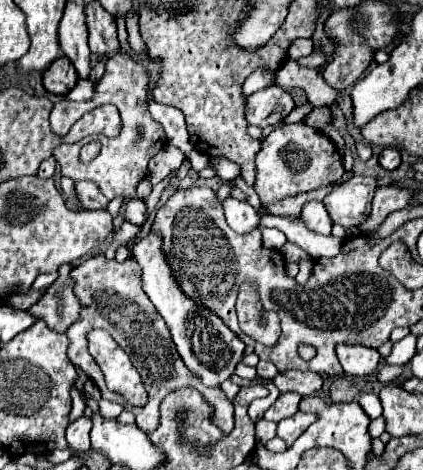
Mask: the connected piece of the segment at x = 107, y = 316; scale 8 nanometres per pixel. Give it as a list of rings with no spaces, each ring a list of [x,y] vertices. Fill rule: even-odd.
[[[97,254],[93,258],[85,260],[83,264],[73,266],[69,276],[73,280],[73,292],[75,292],[77,300],[81,302],[79,320],[75,320],[67,330],[67,336],[71,340],[71,344],[69,344],[69,360],[75,364],[75,368],[81,368],[99,386],[103,398],[115,400],[117,396],[105,386],[105,378],[103,378],[99,366],[93,362],[93,358],[87,352],[85,334],[89,330],[93,330],[93,328],[107,330],[115,338],[115,342],[119,346],[123,346],[123,350],[131,356],[133,364],[141,372],[141,378],[145,378],[145,386],[147,386],[148,393],[146,405],[143,407],[130,407],[130,411],[135,416],[136,425],[143,432],[151,432],[151,430],[157,428],[161,398],[165,398],[165,394],[169,394],[171,390],[177,390],[177,388],[183,388],[183,386],[197,388],[211,402],[211,406],[215,406],[215,424],[224,435],[233,430],[235,420],[233,420],[231,402],[227,400],[227,396],[221,390],[221,386],[217,386],[217,388],[205,386],[199,376],[191,374],[183,366],[181,356],[177,354],[173,342],[169,342],[169,330],[167,330],[163,318],[157,314],[157,310],[153,310],[147,294],[141,288],[141,268],[139,268],[139,264],[137,264],[137,260],[133,256],[129,256],[125,262],[119,264],[115,260],[107,260],[105,254]]]

